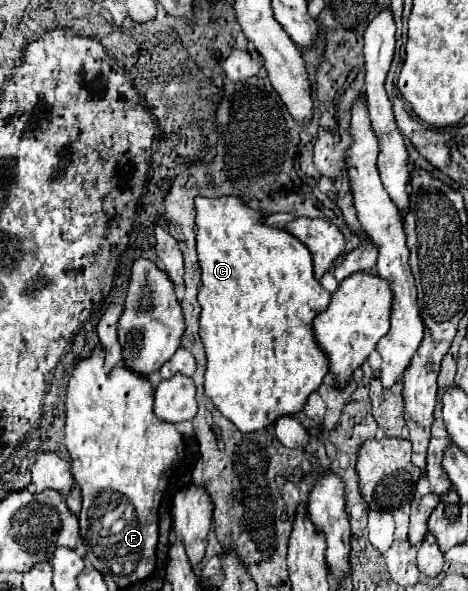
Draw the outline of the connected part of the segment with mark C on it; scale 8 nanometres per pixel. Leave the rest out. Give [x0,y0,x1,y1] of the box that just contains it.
[196,197,330,433]

